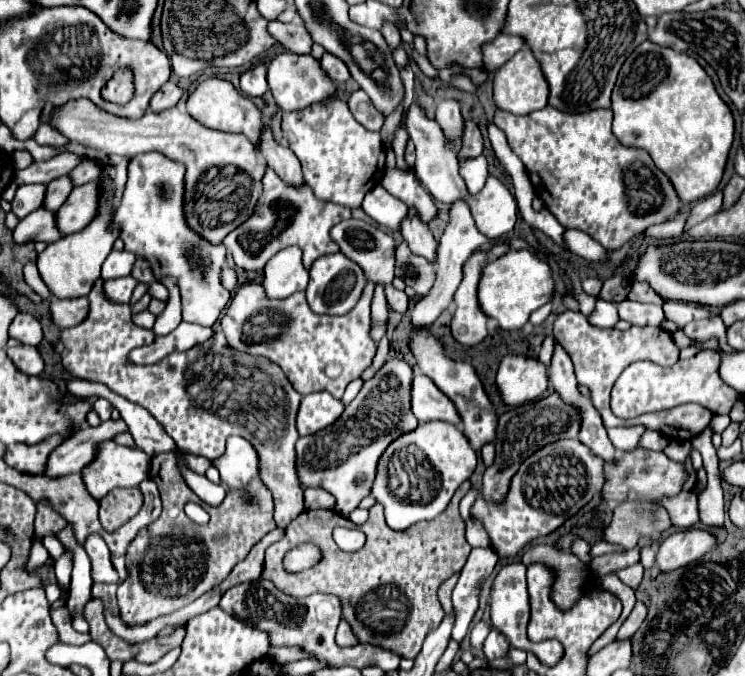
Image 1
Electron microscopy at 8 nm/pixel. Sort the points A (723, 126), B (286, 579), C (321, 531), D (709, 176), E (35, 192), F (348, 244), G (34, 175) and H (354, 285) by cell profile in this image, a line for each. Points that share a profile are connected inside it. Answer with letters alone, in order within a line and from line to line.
A D
B C
E
F
G
H

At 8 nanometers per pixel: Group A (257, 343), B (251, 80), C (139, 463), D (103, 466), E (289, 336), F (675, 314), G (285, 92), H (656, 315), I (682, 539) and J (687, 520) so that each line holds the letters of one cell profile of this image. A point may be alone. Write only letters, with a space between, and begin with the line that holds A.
A E
B
C D
F
G
H
I
J

